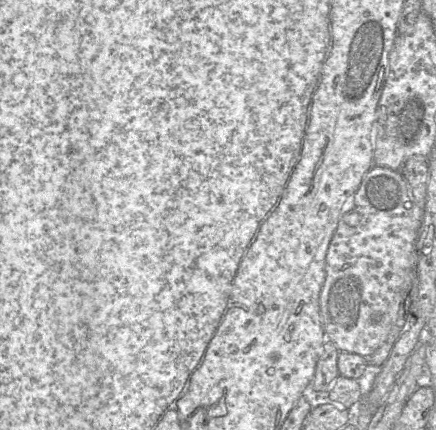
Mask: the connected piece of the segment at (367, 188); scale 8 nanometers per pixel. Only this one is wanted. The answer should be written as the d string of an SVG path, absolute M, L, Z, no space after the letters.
M372 166L342 211L325 255L319 309L325 341L332 342L339 352L351 352L367 358L385 341L403 296L412 288L420 221L420 207L415 204L400 172Z

